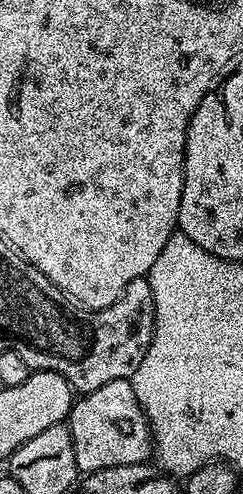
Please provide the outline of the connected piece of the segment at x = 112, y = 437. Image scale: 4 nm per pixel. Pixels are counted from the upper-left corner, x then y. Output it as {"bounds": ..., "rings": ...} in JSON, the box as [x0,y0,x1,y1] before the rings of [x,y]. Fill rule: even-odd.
{"bounds":[68,380,151,474],"rings":[[[130,380],[108,382],[108,386],[100,386],[100,390],[79,395],[70,407],[68,427],[72,434],[72,450],[76,450],[79,473],[89,474],[108,466],[145,464],[151,459],[150,424]]]}

